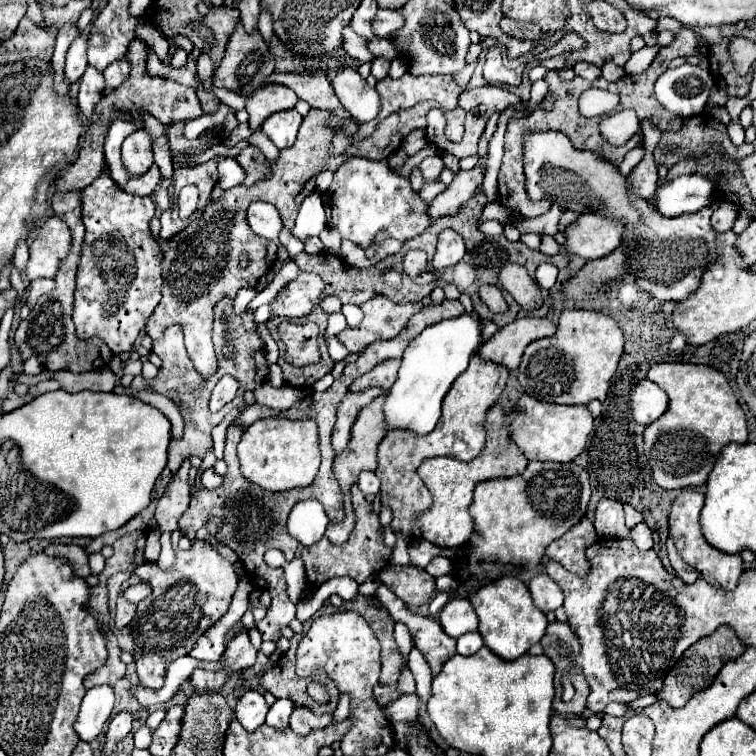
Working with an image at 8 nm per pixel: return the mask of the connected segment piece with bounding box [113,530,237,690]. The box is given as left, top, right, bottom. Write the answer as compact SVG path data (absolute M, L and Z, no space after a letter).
M175 530L171 538L177 554L175 566L167 572L161 572L155 562L147 562L135 570L135 574L153 588L151 600L147 598L139 604L139 614L131 624L113 630L121 650L127 650L135 656L139 684L151 690L159 690L163 686L167 664L179 656L185 656L195 644L195 638L225 614L237 588L233 564L207 540L197 540L189 550L181 550L177 546L179 530Z

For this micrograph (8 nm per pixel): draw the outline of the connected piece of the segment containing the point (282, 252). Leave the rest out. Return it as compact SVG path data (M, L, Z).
M253 202L247 210L247 222L251 226L251 230L271 242L275 242L278 246L277 261L289 261L288 251L279 241L279 232L283 228L281 216L277 212L277 208L273 204L267 202Z

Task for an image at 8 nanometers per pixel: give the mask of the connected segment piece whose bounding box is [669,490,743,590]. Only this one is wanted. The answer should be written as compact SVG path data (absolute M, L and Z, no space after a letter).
M683 490L671 504L671 514L669 514L669 528L671 528L671 536L675 540L675 546L679 550L679 556L693 566L699 572L699 578L705 578L705 572L709 572L709 580L717 582L723 590L735 590L739 584L739 576L743 574L743 560L739 554L727 554L717 550L715 546L711 546L703 532L701 532L701 524L699 524L699 516L701 516L701 508L705 504L705 494L703 492L695 492L695 490Z

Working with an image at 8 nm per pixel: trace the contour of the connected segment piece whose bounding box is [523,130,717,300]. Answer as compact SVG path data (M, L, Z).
M535 132L531 136L525 136L525 178L527 178L527 194L531 200L551 200L563 208L571 208L573 212L599 212L609 214L613 218L623 218L625 232L623 240L629 238L633 230L637 230L639 238L633 238L631 250L629 250L629 266L631 276L637 278L637 284L649 292L651 296L659 300L685 300L689 294L693 294L703 278L705 268L717 258L717 230L711 226L711 208L699 210L697 214L683 214L675 218L665 218L659 212L655 214L653 208L649 208L647 200L629 194L625 188L625 178L619 176L617 168L611 162L605 162L599 154L589 150L577 150L571 140L561 132Z

